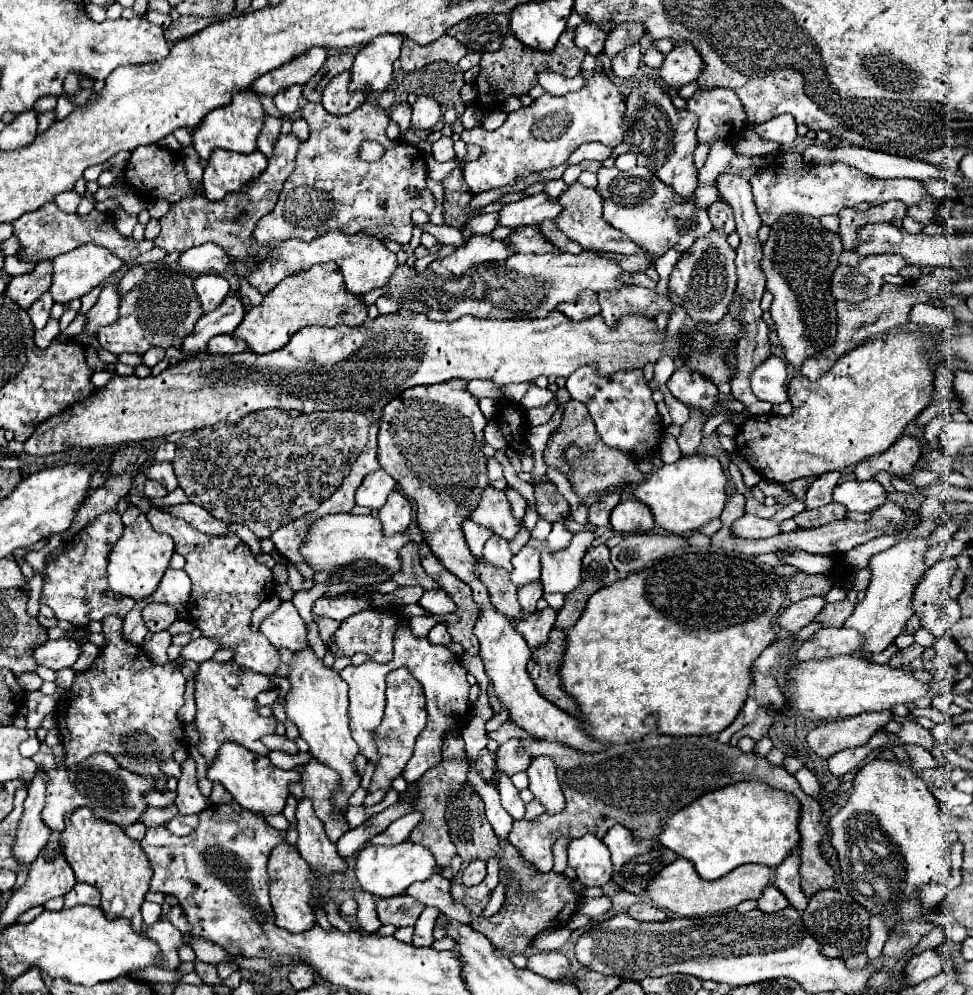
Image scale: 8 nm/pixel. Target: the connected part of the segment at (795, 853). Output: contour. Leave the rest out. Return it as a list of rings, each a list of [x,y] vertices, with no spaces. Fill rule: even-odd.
[[[794,848],[790,856],[776,868],[776,886],[782,890],[782,894],[790,900],[790,906],[796,910],[804,910],[808,904],[808,898],[800,890],[800,850]]]

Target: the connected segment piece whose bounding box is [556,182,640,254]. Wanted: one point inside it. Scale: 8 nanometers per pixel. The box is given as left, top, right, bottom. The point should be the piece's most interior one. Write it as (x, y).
(581, 220)

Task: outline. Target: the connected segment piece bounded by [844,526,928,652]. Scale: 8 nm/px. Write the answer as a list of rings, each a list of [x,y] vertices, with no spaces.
[[[904,526],[896,530],[892,536],[896,538],[896,544],[870,558],[872,580],[866,590],[866,598],[854,608],[852,616],[844,624],[848,628],[858,630],[866,638],[866,644],[860,652],[882,652],[886,646],[894,642],[896,636],[900,636],[904,624],[916,614],[912,610],[912,602],[914,602],[914,590],[926,574],[924,554],[928,550],[928,536],[926,538],[914,536],[912,528]]]

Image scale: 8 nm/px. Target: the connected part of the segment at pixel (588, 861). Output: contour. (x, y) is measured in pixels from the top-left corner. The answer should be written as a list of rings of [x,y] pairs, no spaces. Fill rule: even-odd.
[[[592,834],[576,838],[568,844],[568,866],[576,870],[578,880],[584,886],[604,886],[612,876],[610,850],[604,842]]]

